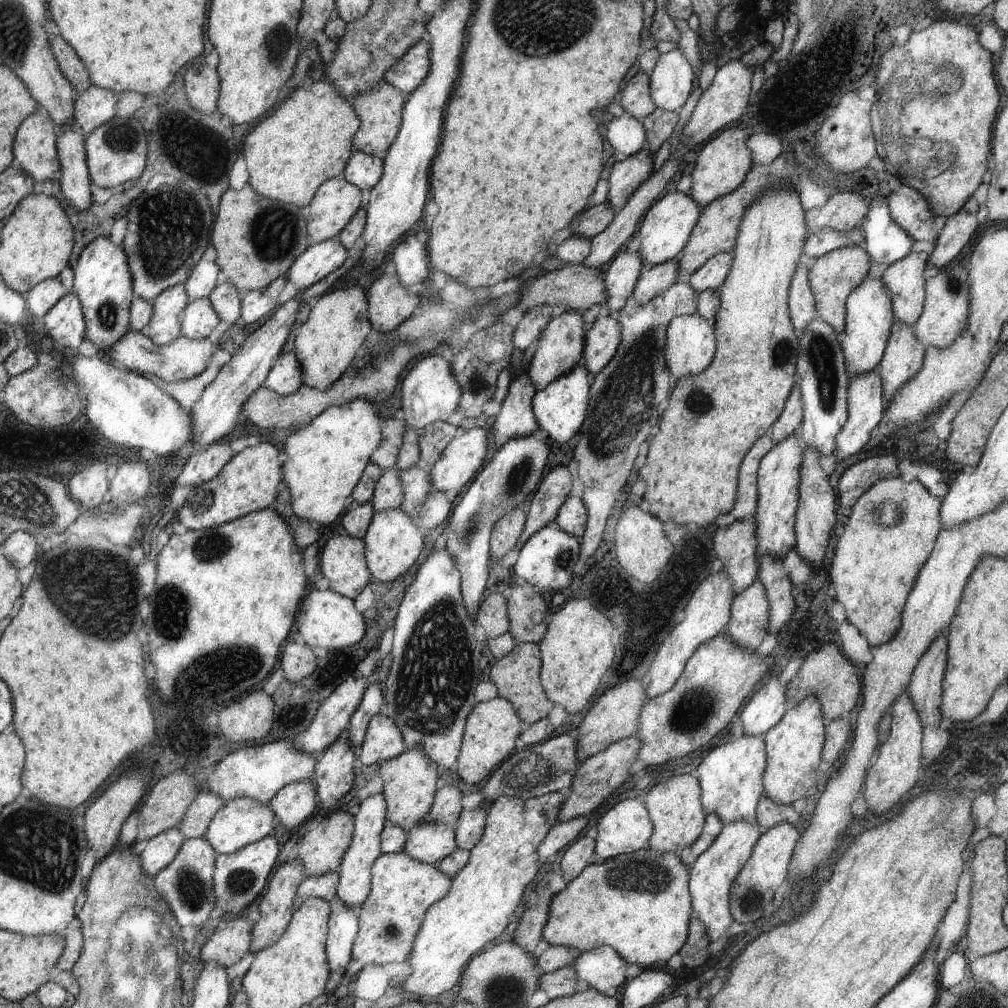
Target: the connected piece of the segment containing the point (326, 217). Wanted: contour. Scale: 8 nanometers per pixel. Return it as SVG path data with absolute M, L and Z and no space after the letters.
M344 175L338 176L321 184L309 206L310 213L306 218L311 242L321 243L336 238L352 222L353 216L362 208L362 194L357 185L350 184Z

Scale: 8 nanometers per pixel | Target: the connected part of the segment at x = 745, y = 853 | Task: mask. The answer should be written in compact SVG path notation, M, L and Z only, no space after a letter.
M734 821L723 825L722 832L712 846L703 852L691 865L690 892L693 896L693 917L700 920L709 936L709 942L716 942L726 934L726 929L735 921L730 908L733 884L741 874L742 867L749 862L753 848L764 830L756 822Z

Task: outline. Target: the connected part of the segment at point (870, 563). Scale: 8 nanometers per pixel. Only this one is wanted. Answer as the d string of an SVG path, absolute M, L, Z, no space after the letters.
M894 455L872 456L849 467L841 476L838 482L838 496L841 496L841 503L847 512L848 524L845 525L844 534L838 537L836 550L832 563L827 565L832 584L836 588L836 598L842 602L847 614L847 620L853 624L866 638L871 647L884 644L893 638L901 628L901 616L909 595L912 594L914 583L921 572L921 568L928 562L936 546L937 536L941 532L941 508L937 496L930 494L919 480L905 481L899 471L900 460Z

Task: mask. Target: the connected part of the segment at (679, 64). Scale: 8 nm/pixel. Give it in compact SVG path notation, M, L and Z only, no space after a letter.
M682 42L660 55L654 70L649 74L651 95L657 107L679 111L694 86L692 66L684 55Z

